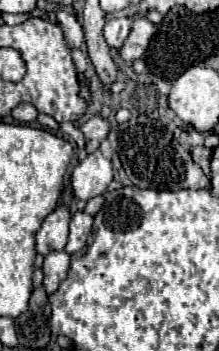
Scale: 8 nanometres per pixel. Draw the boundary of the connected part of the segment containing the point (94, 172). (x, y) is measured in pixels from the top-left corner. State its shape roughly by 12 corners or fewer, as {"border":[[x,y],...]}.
{"border":[[90,153],[72,171],[74,197],[104,195],[112,163]]}

